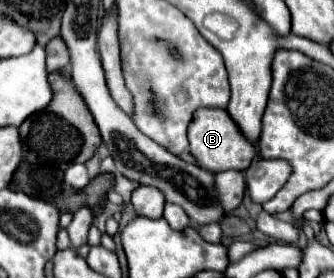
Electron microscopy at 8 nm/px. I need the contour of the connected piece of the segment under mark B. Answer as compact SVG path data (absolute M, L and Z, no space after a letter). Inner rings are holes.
M201 107L199 111L195 111L193 121L189 125L189 151L201 167L213 173L227 171L227 169L245 171L257 153L255 143L251 143L241 133L241 129L231 119L231 115L225 109L217 109L217 107Z

